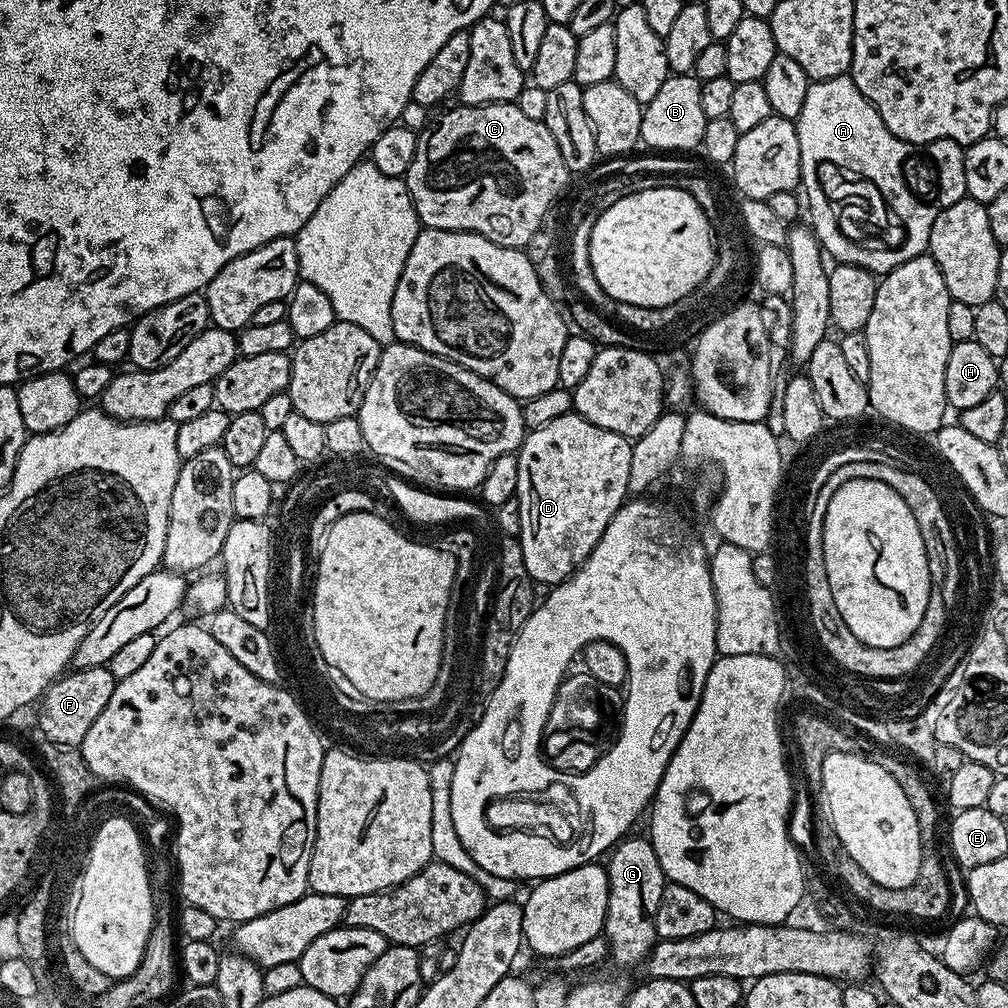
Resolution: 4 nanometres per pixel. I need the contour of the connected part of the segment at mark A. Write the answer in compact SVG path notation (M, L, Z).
M845 74L829 80L809 83L806 90L806 102L802 102L800 116L794 123L800 147L799 187L804 188L803 199L807 205L809 202L814 208L821 221L829 220L831 212L828 211L828 204L822 202L821 193L816 184L815 167L817 161L826 158L826 162L834 160L839 164L849 165L857 172L863 172L865 176L876 180L880 189L888 193L891 204L908 224L908 243L897 252L854 250L851 245L847 245L847 241L844 241L838 232L830 232L831 236L828 241L826 239L823 241L822 248L831 259L833 256L836 264L862 266L862 270L871 272L877 278L883 278L898 266L902 266L902 262L910 262L910 258L923 256L928 252L930 230L934 226L937 209L931 203L923 204L908 189L908 184L904 181L904 159L910 152L909 145L899 140L894 134L890 134L890 130L886 130L886 122L882 122L878 110L865 98L862 90L854 86L851 75Z

